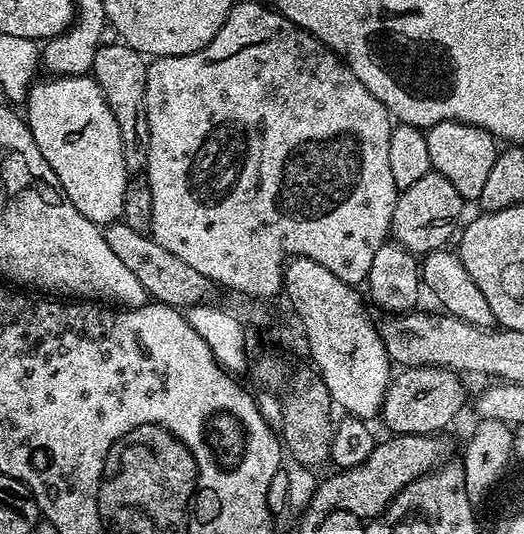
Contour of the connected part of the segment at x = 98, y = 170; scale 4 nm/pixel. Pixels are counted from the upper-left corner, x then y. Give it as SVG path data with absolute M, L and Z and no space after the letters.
M51 76L46 80L34 81L24 104L32 139L36 139L40 155L48 159L48 167L56 171L56 179L60 179L60 187L76 211L96 226L113 225L123 216L128 180L116 115L112 115L93 76Z

